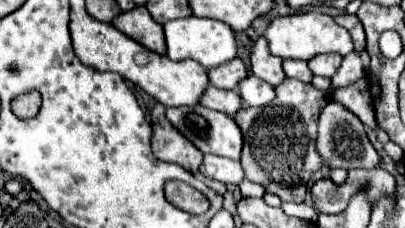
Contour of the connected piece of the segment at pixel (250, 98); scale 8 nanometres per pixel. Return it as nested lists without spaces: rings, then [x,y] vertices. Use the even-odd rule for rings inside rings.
[[[254,75],[244,77],[238,83],[236,91],[242,97],[242,101],[246,105],[252,105],[252,107],[266,107],[274,99],[274,87],[266,85],[266,81],[262,81],[262,79],[254,77]]]

